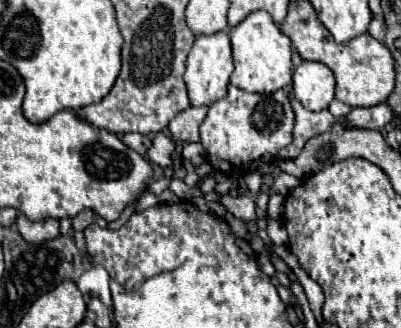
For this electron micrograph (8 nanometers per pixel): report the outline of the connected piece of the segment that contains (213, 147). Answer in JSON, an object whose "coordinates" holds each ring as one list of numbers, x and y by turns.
{"coordinates":[[228,86,228,94,210,104,206,120,200,126,200,142,212,168,226,176,238,176,272,164,276,154,292,142,294,112,284,90,272,94,248,94]]}

